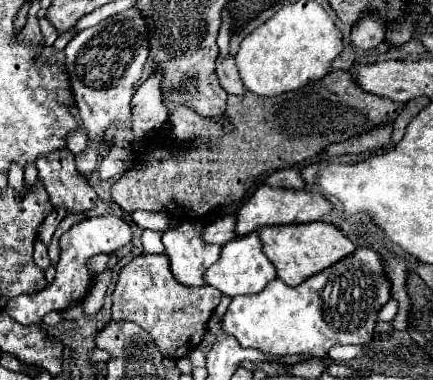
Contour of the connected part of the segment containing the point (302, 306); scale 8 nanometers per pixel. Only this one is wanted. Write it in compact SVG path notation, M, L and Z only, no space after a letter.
M360 246L352 256L304 280L296 288L290 288L280 278L276 278L258 294L234 298L222 322L224 322L224 332L236 336L240 346L244 348L256 348L260 352L276 354L276 356L304 354L308 358L324 358L328 350L336 344L358 344L358 346L368 344L372 340L376 314L380 306L384 306L388 300L390 300L388 278L384 276L384 268L378 252L368 246Z

